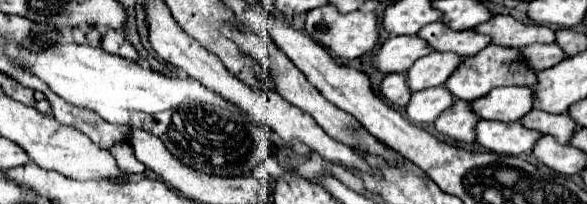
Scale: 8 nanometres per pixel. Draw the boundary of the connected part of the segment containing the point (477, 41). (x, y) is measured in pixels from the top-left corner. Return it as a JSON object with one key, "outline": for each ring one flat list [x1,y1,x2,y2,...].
{"outline":[[442,21,424,25,418,31,418,37,428,41,436,51,452,51,452,53,460,53,462,57,476,55,484,47,490,45,490,37,488,35,474,33,472,29,470,31,452,31]]}

